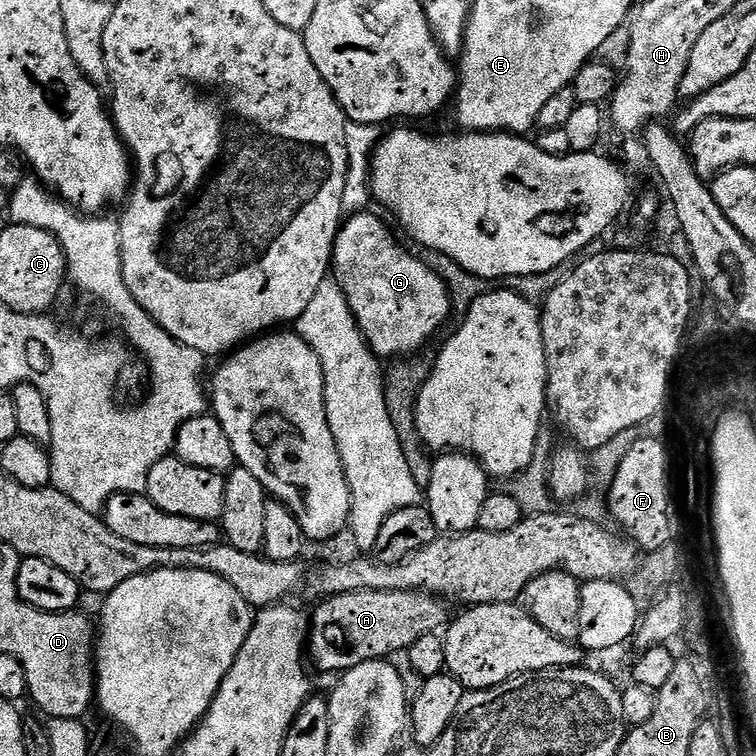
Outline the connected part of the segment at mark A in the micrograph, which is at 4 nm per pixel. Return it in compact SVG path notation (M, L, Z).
M362 590L319 601L312 616L312 632L306 636L306 652L324 672L343 674L362 662L390 658L418 638L439 633L449 623L449 605L427 592L379 592Z

